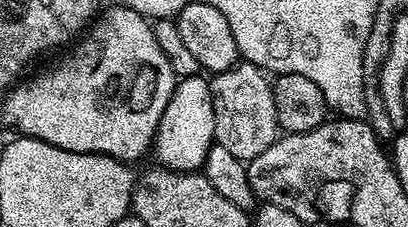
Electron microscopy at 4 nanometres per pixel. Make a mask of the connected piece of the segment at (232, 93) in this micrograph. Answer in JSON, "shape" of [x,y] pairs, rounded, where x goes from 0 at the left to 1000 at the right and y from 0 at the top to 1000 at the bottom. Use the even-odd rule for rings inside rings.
{"shape":[[[586,269],[554,313],[532,317],[512,352],[512,374],[525,485],[527,634],[559,656],[569,692],[630,709],[637,674],[647,674],[647,656],[657,656],[657,639],[667,639],[686,595],[672,388],[654,317],[625,278]]]}

